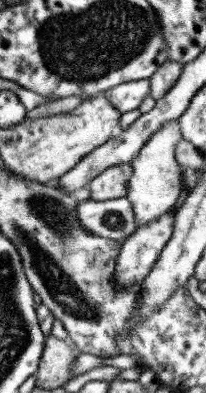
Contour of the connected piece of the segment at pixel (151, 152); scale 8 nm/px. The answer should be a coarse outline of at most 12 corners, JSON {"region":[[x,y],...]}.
{"region":[[179,121],[150,135],[126,198],[136,230],[173,212],[186,190]]}

